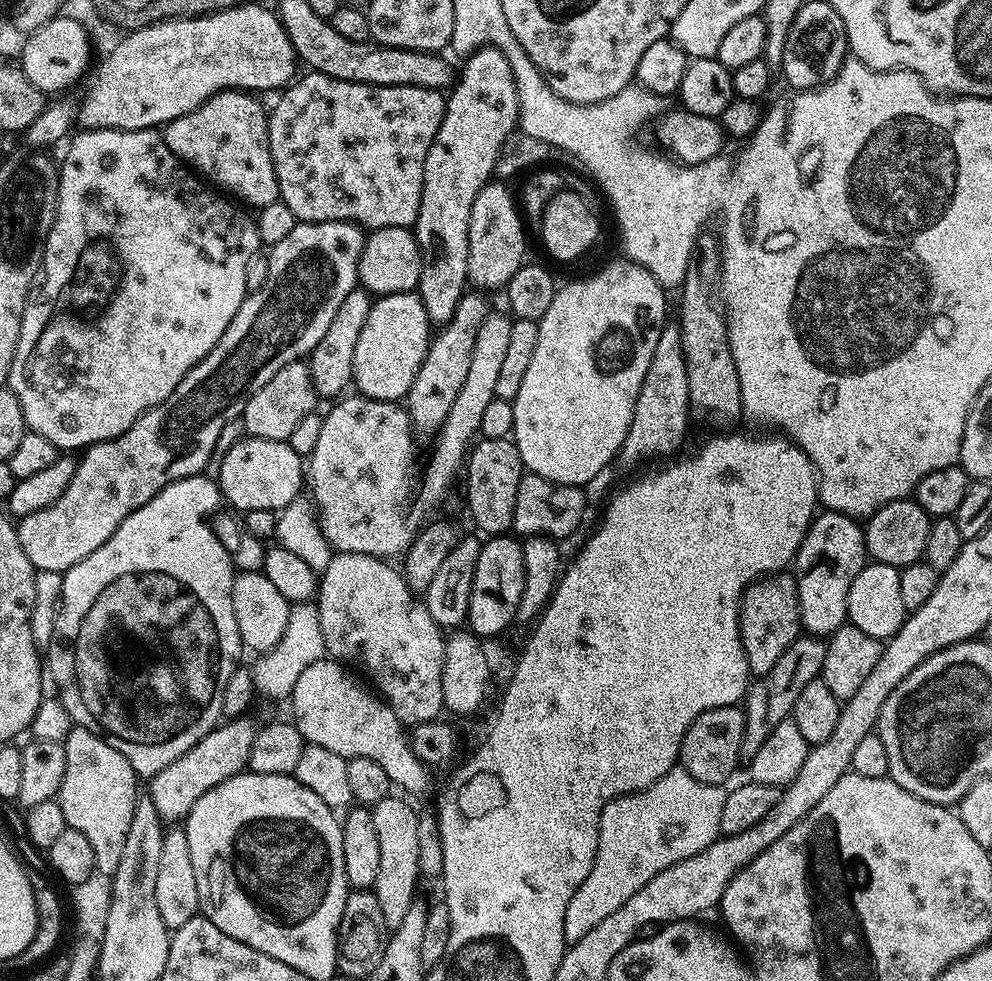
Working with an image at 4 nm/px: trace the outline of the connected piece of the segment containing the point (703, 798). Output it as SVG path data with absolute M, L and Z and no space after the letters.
M671 768L658 782L641 788L639 792L628 792L624 796L615 796L602 810L598 826L598 850L594 858L594 866L590 866L590 874L586 874L586 882L578 886L574 898L570 898L570 906L566 906L564 919L564 939L574 945L602 918L610 918L630 894L642 890L654 874L666 870L666 866L674 866L710 846L721 835L722 806L724 805L725 789L718 784L698 782L685 768Z

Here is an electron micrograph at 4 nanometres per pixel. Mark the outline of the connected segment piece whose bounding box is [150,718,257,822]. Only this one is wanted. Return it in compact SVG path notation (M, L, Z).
M232 718L213 728L206 738L202 738L182 758L170 762L166 770L162 770L157 776L151 777L152 804L156 807L155 815L161 821L183 821L190 814L190 810L202 794L214 790L222 782L226 782L232 776L248 768L248 755L250 746L257 734L255 727L247 724L247 719Z

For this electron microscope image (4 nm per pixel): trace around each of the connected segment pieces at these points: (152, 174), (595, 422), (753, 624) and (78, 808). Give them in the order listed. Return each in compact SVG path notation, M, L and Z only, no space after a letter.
M99 128L82 130L78 134L67 141L68 153L64 161L58 164L60 185L54 226L46 238L42 275L22 314L18 346L14 350L14 362L10 366L7 383L22 406L27 431L42 434L42 438L46 438L46 442L50 442L56 450L82 450L101 444L103 440L118 438L130 430L142 414L170 398L170 394L174 394L174 386L178 386L188 371L202 362L210 350L214 350L222 334L226 334L226 326L230 326L234 314L238 314L249 293L246 266L262 248L255 219L247 216L239 203L205 182L183 160L165 148L163 135L156 128L139 128L133 132L121 128Z
M619 258L604 264L593 276L584 276L581 280L572 280L568 285L557 287L554 302L550 302L550 310L538 321L538 346L534 346L534 358L530 358L530 367L526 374L522 374L522 386L518 390L516 399L512 401L514 410L514 426L512 436L518 446L518 454L522 458L525 469L531 475L541 476L553 480L556 484L574 484L588 486L588 483L620 455L620 448L624 444L626 434L630 430L630 422L634 418L634 406L638 402L638 390L642 390L642 378L646 378L646 370L650 366L650 358L654 354L654 346L658 346L658 338L665 327L664 310L666 304L664 296L666 290L654 278L650 270L637 264L635 260Z
M773 571L770 578L756 578L744 589L740 601L740 641L748 659L748 671L757 677L765 676L782 658L784 651L802 632L800 622L800 595L796 578L791 571Z
M73 727L63 746L66 750L66 778L58 797L62 814L66 814L68 827L86 834L94 846L96 872L111 878L118 870L118 862L122 862L122 849L126 847L130 824L138 816L136 771L125 756L105 742L103 735L85 728Z

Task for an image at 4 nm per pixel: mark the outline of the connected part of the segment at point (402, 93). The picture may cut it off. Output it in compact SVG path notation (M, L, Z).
M315 70L309 76L302 76L295 82L289 83L279 93L279 96L281 95L280 101L273 108L270 108L267 113L268 149L272 155L274 170L278 178L280 199L284 201L286 206L290 206L290 210L295 214L297 221L300 222L317 224L327 220L343 220L364 230L412 228L416 223L416 215L420 205L426 154L444 121L445 97L437 89L422 88L419 84L370 84L364 80L340 79L336 76L328 76L327 73L321 70Z

